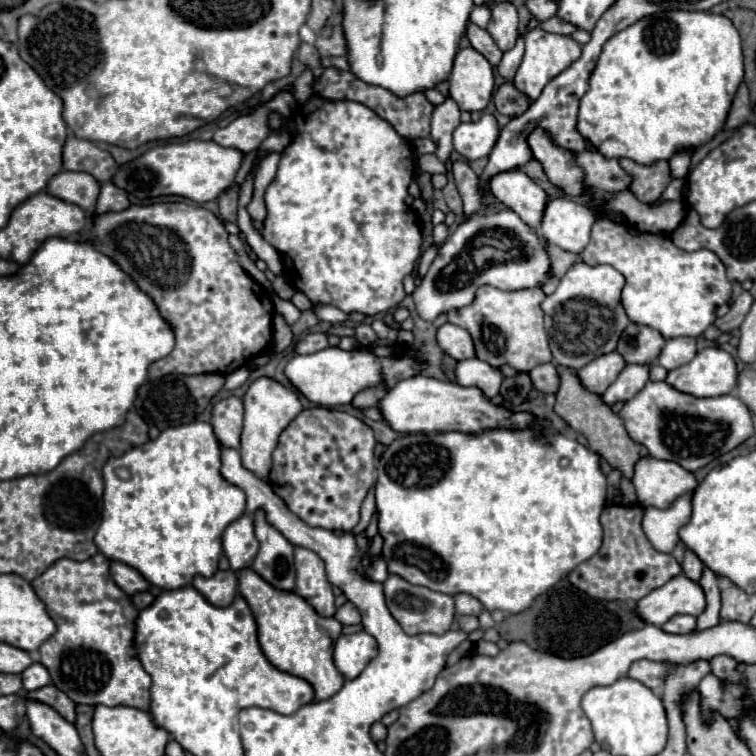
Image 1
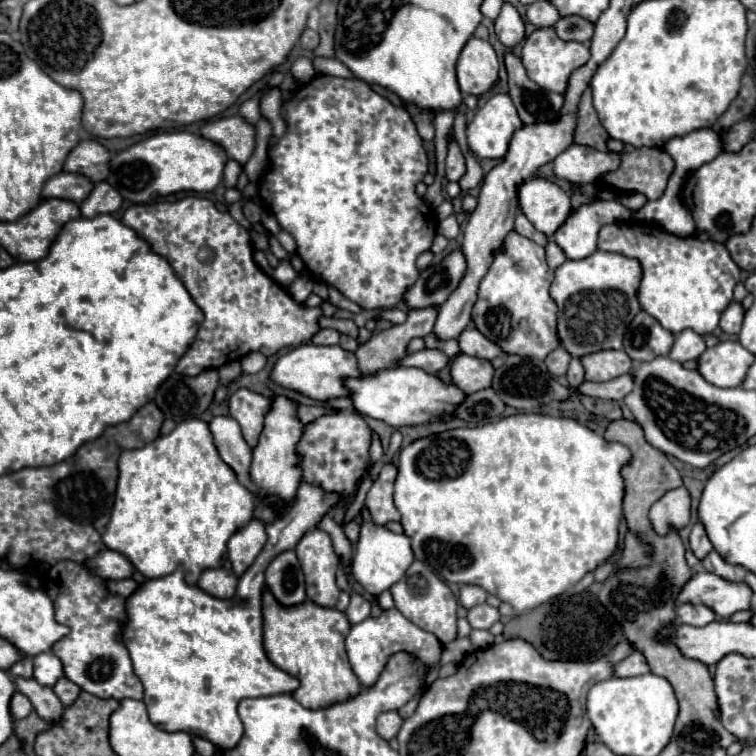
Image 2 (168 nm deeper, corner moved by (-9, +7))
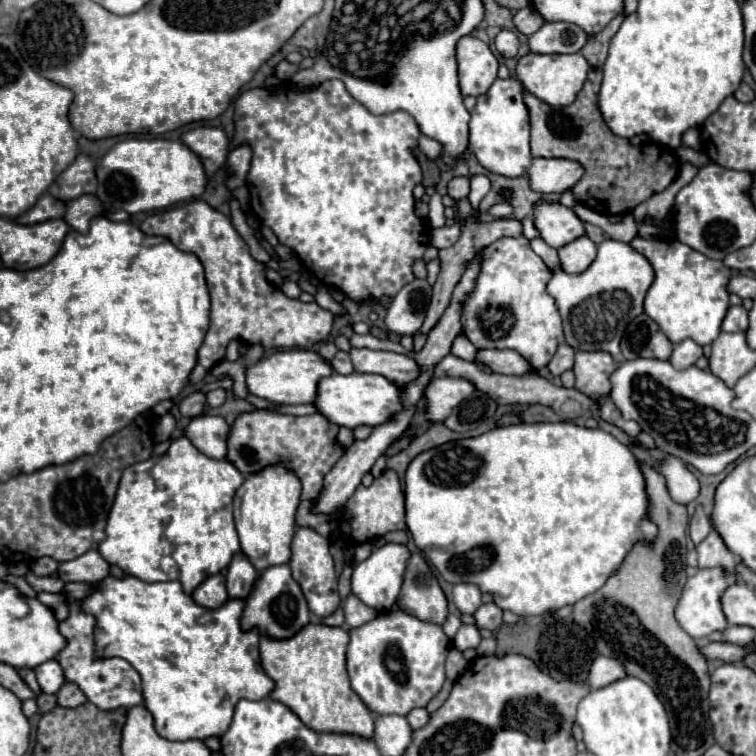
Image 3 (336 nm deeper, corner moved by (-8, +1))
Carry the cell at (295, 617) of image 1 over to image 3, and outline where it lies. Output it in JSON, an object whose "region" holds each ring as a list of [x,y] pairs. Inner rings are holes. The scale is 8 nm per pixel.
{"region":[[[308,623],[292,639],[260,639],[260,657],[266,675],[274,681],[270,697],[290,707],[306,727],[318,733],[348,733],[370,739],[374,721],[368,707],[356,697],[346,673],[348,633],[340,627]]]}

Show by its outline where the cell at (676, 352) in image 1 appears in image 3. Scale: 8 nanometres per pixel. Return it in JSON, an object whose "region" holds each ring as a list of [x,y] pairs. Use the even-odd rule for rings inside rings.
{"region":[[[684,339],[678,345],[674,345],[674,351],[668,361],[676,369],[686,369],[686,367],[692,367],[698,357],[702,357],[702,347],[692,339]]]}

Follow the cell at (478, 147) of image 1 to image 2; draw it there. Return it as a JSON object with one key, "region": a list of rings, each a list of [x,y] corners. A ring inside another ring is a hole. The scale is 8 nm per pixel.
{"region":[[[493,95],[467,125],[469,149],[481,159],[503,159],[513,131],[521,125],[509,95]]]}

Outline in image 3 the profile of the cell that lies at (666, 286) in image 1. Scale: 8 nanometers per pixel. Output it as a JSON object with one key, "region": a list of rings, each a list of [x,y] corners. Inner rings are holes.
{"region":[[[634,237],[630,245],[640,251],[656,271],[654,283],[644,299],[644,313],[662,327],[672,343],[694,339],[702,347],[710,345],[720,335],[720,325],[728,311],[726,283],[732,277],[732,269],[722,261],[708,259],[684,243],[678,243],[676,239],[646,241]]]}

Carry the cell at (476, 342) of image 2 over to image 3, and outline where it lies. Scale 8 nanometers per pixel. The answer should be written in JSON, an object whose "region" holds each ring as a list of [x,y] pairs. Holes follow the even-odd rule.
{"region":[[[482,349],[478,351],[476,363],[490,367],[494,373],[502,373],[502,375],[526,375],[526,373],[536,373],[534,367],[530,367],[530,363],[526,363],[526,359],[522,359],[522,355],[518,355],[516,351],[498,351],[498,349]]]}

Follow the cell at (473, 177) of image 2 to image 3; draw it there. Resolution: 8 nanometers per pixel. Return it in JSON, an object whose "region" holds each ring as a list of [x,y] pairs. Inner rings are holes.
{"region":[[[458,201],[456,203],[456,213],[458,217],[462,219],[462,235],[460,239],[448,247],[448,249],[442,249],[438,255],[440,255],[440,261],[442,261],[442,267],[440,267],[440,273],[438,273],[438,279],[436,279],[436,285],[434,285],[434,293],[432,293],[432,301],[430,301],[430,307],[428,307],[428,313],[426,313],[426,321],[420,329],[420,333],[428,333],[436,323],[438,319],[442,317],[442,313],[446,311],[446,307],[450,305],[450,297],[452,297],[452,291],[456,287],[456,283],[460,281],[464,269],[468,267],[468,263],[476,257],[476,253],[480,253],[484,247],[488,247],[490,243],[498,241],[500,237],[514,237],[514,235],[520,235],[522,233],[522,223],[516,221],[516,219],[494,219],[494,221],[478,221],[472,217],[472,207],[470,207],[470,201]]]}

